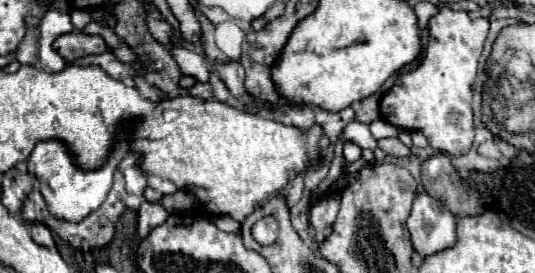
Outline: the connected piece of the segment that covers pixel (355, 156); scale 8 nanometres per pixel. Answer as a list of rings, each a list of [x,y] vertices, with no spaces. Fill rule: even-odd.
[[[345,142],[345,146],[343,146],[343,154],[345,154],[345,162],[349,164],[349,162],[359,160],[361,154],[363,154],[363,150],[361,150],[357,144],[353,144],[353,142]]]

